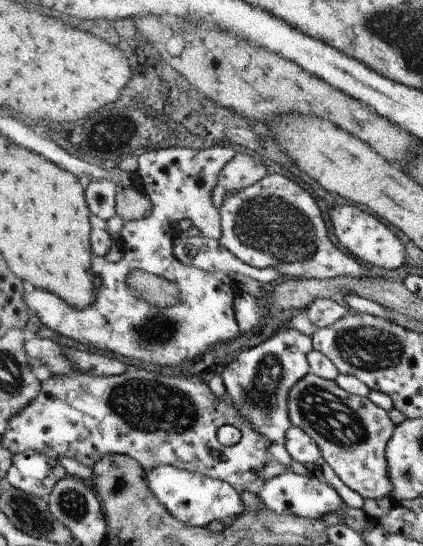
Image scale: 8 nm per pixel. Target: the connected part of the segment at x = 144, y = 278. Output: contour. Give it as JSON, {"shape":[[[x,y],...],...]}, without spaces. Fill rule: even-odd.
{"shape":[[[136,270],[130,276],[129,285],[139,297],[159,307],[174,307],[181,301],[179,287],[164,276]]]}

